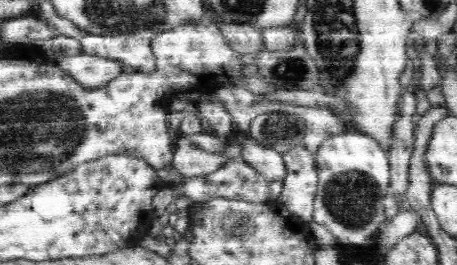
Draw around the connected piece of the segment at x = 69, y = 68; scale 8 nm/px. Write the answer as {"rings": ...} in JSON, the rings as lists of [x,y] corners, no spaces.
{"rings":[[[82,52],[73,56],[60,55],[59,57],[50,57],[56,59],[59,68],[71,74],[71,77],[86,90],[102,88],[102,86],[106,86],[106,84],[122,73],[122,62],[119,60],[88,56]]]}

